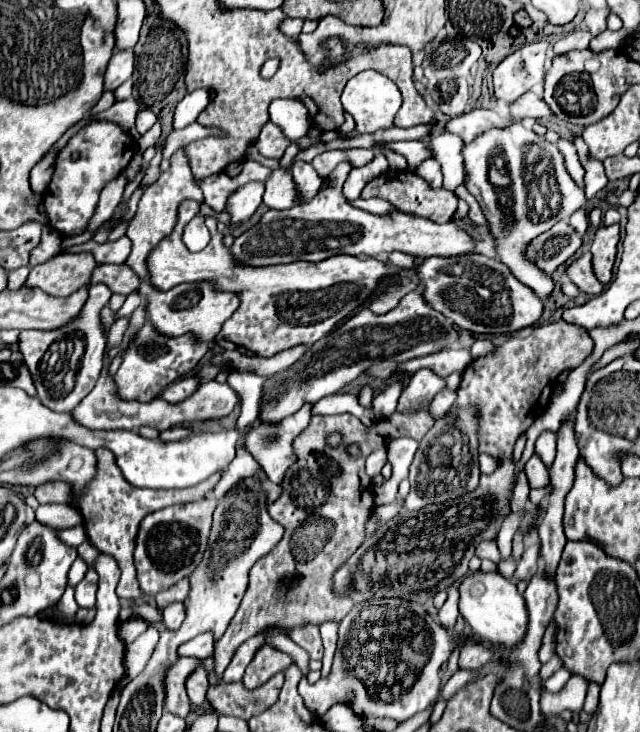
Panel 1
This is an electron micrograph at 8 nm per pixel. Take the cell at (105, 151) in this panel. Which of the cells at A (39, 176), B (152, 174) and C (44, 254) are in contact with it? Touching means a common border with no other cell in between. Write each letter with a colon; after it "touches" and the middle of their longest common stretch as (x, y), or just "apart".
A: touches (51, 175)
B: apart
C: touches (55, 230)

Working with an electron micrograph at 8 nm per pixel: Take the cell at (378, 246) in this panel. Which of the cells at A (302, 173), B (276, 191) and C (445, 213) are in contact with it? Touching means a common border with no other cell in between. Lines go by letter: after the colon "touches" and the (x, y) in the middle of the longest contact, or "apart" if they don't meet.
A: touches (311, 199)
B: touches (284, 209)
C: touches (422, 216)

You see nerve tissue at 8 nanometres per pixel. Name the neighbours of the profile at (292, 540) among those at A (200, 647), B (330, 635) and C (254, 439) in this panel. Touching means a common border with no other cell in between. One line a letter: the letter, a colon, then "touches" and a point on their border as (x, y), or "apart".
A: touches (214, 648)
B: touches (328, 622)
C: touches (289, 467)

